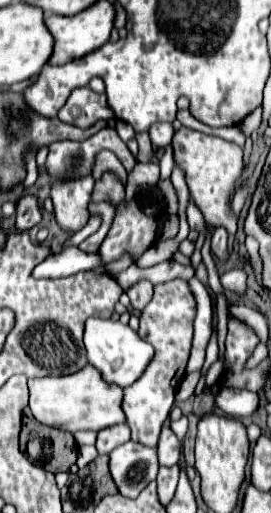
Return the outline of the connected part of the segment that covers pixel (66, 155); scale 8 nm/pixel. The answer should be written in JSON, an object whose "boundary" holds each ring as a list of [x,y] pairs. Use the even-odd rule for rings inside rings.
{"boundary":[[[110,127],[94,133],[86,141],[56,141],[50,145],[50,153],[46,159],[46,171],[50,177],[84,177],[90,175],[90,167],[94,163],[94,155],[100,149],[110,149],[122,161],[126,171],[132,171],[136,165],[136,157],[130,153],[126,143],[118,137],[118,133]]]}

